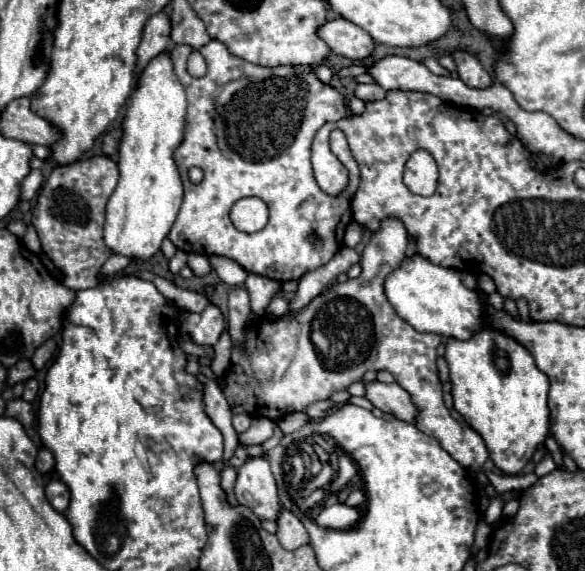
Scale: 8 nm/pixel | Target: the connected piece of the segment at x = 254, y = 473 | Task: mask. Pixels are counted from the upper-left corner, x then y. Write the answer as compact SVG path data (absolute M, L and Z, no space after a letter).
M251 457L237 469L235 495L237 501L249 507L259 519L277 519L281 503L277 499L275 479L267 459Z

